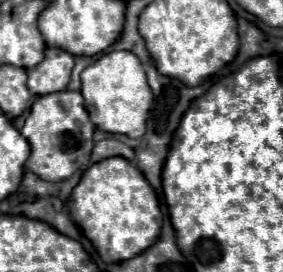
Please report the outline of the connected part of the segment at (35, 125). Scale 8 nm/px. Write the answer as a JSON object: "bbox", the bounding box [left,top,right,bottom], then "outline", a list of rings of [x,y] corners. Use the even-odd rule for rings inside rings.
{"bbox":[20,89,94,181],"outline":[[[66,89],[38,97],[20,133],[26,137],[32,149],[24,167],[44,181],[64,181],[72,177],[80,167],[90,165],[90,153],[94,145],[92,139],[94,125],[88,119],[80,91]]]}

